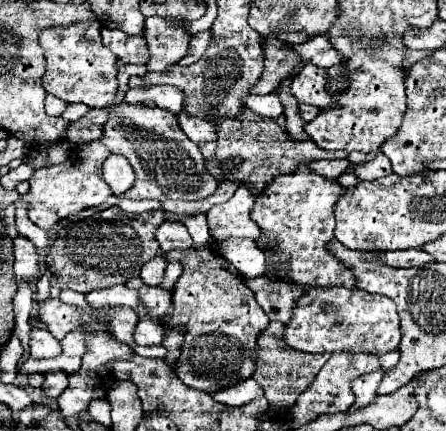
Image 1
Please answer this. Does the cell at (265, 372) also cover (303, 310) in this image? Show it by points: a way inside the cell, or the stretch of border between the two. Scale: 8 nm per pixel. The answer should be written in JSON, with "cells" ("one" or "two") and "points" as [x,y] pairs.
{"cells":"two","points":[[286,326],[283,336],[291,348],[303,351],[304,353],[331,354]]}

